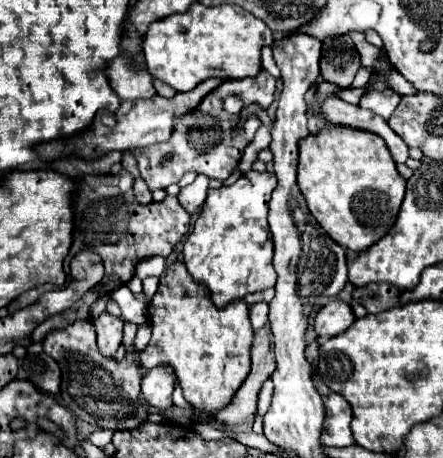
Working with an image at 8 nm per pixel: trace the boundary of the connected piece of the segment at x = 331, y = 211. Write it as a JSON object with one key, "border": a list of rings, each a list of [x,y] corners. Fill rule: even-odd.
{"border":[[[322,123],[316,133],[300,141],[298,187],[320,227],[338,245],[362,251],[392,229],[404,199],[406,179],[396,171],[396,163],[378,135]]]}

